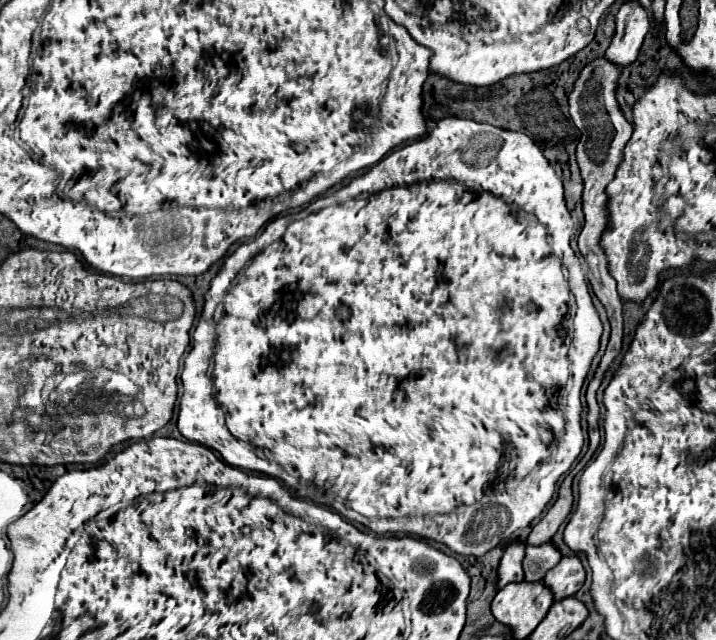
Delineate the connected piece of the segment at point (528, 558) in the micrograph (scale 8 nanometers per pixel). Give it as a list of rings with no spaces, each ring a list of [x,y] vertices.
[[[548,540],[546,544],[540,546],[532,546],[526,544],[526,556],[524,556],[524,576],[526,580],[542,580],[544,574],[558,564],[558,560],[562,558],[562,554],[556,550],[556,546],[552,544],[552,540]]]

